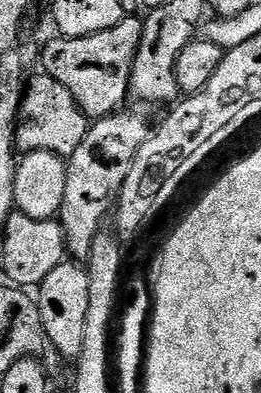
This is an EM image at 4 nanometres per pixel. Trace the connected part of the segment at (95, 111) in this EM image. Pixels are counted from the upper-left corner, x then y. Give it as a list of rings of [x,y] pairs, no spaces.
[[[125,16],[114,28],[106,32],[98,32],[94,36],[82,36],[81,38],[61,38],[52,36],[52,39],[44,46],[43,73],[54,76],[58,84],[62,84],[69,90],[74,100],[89,120],[105,118],[125,105],[124,97],[129,97],[132,84],[132,65],[134,56],[138,52],[138,44],[142,40],[143,21],[136,16]]]

